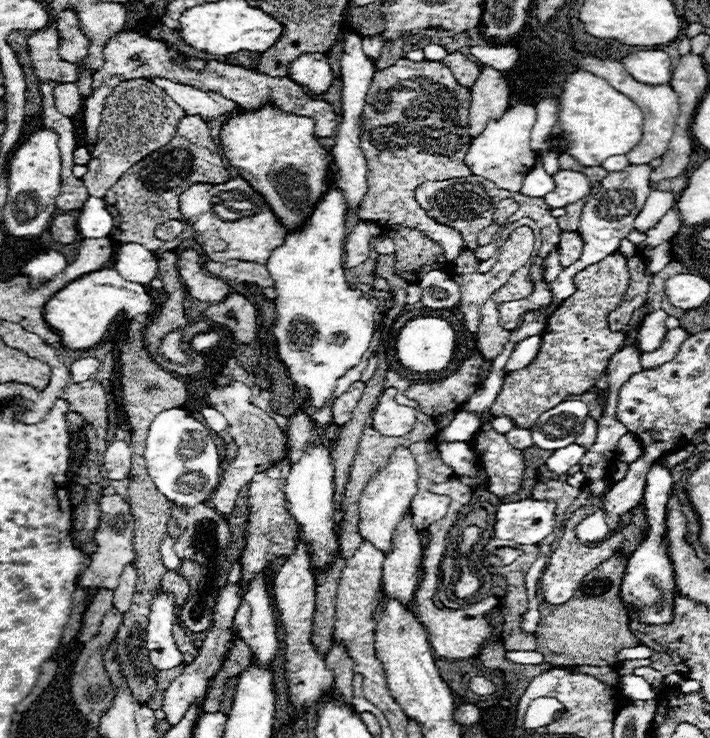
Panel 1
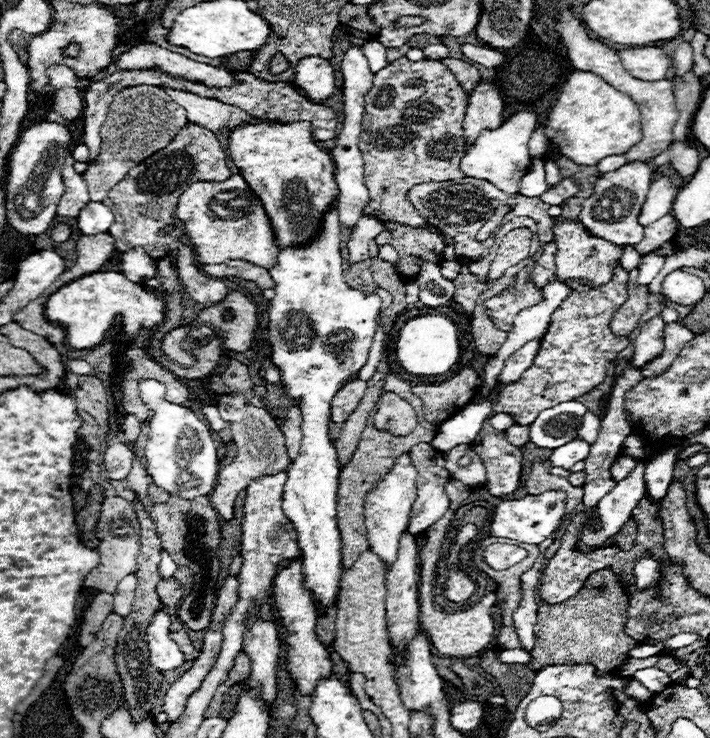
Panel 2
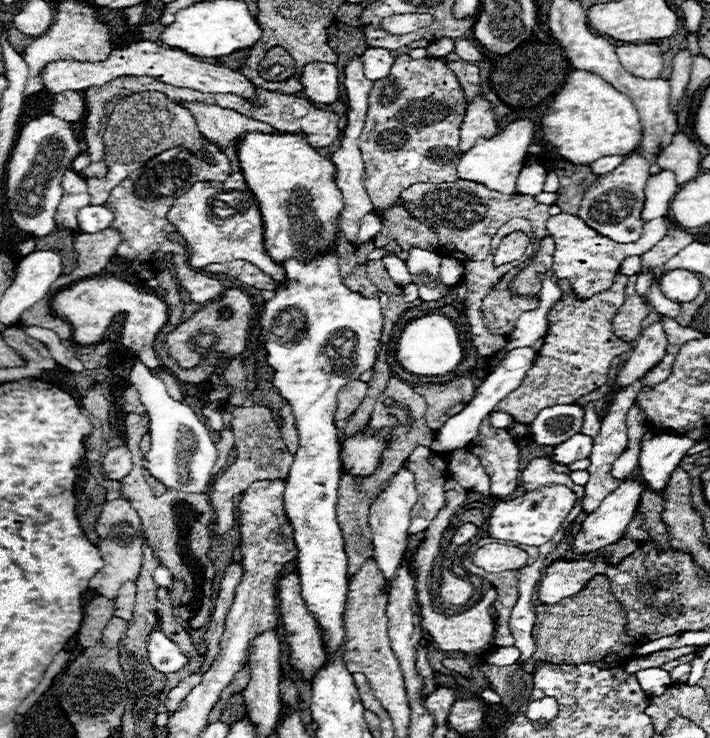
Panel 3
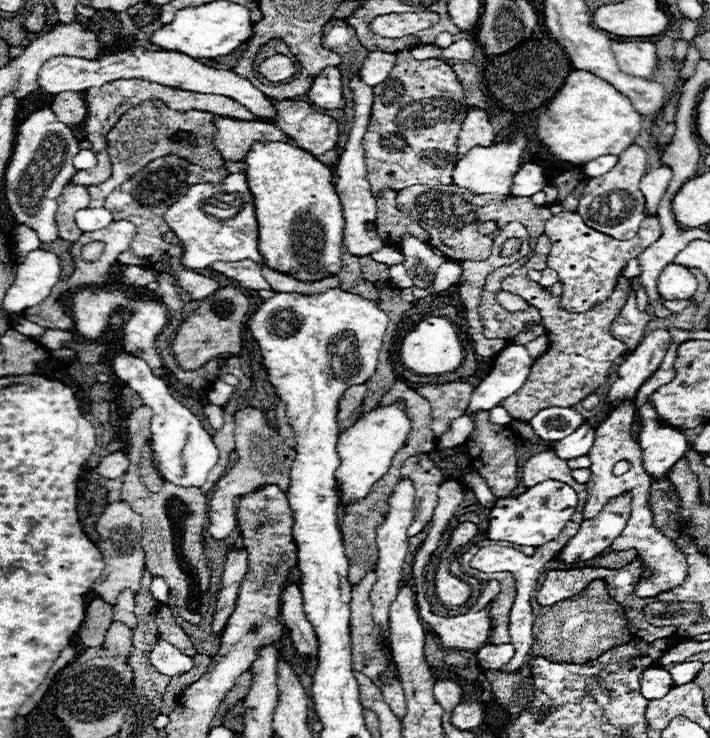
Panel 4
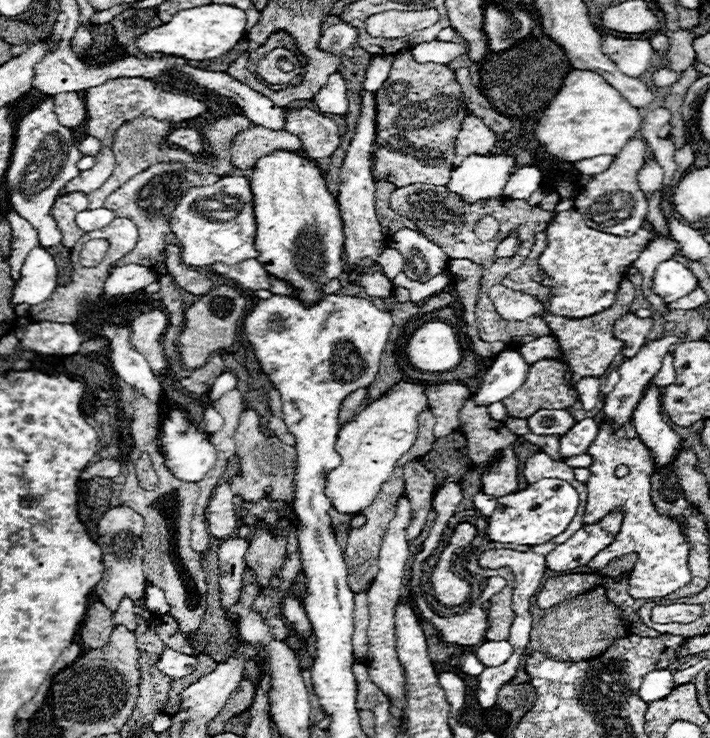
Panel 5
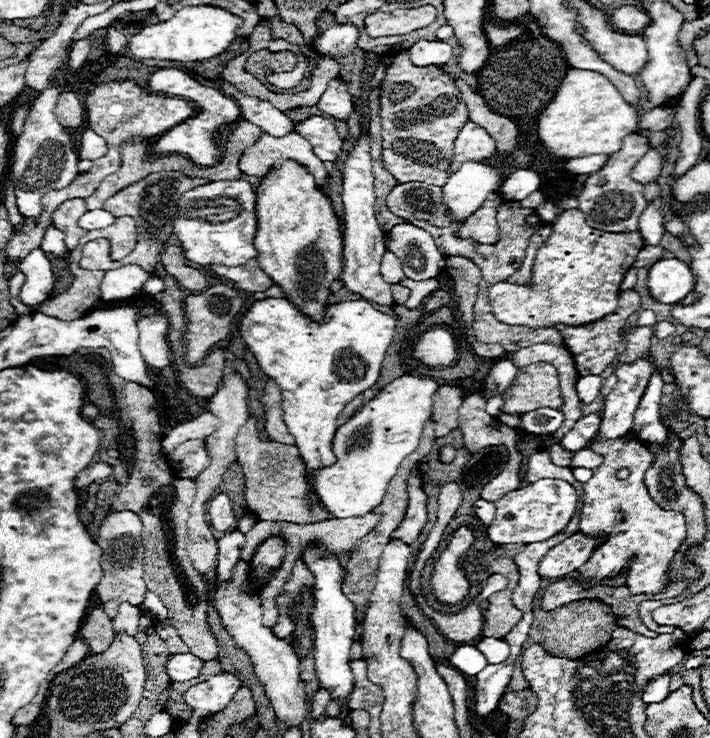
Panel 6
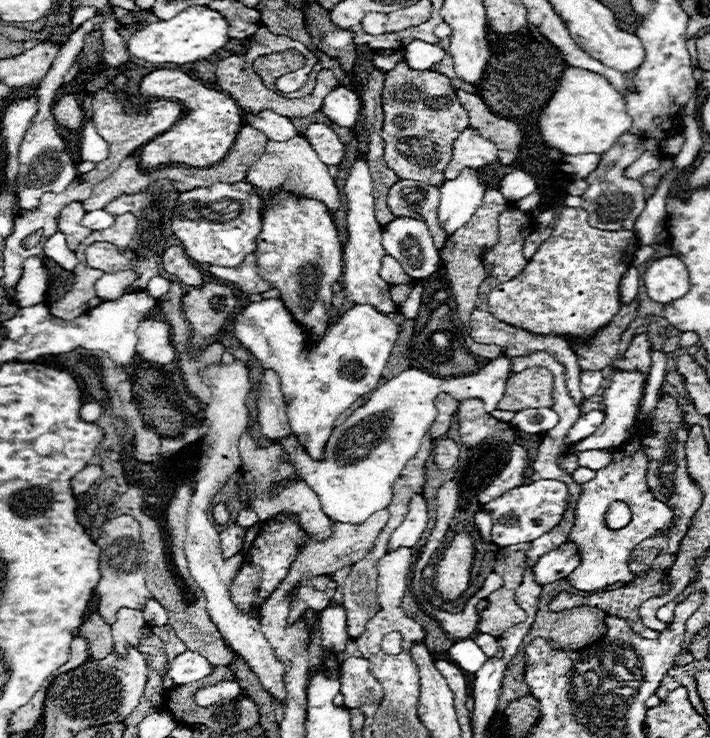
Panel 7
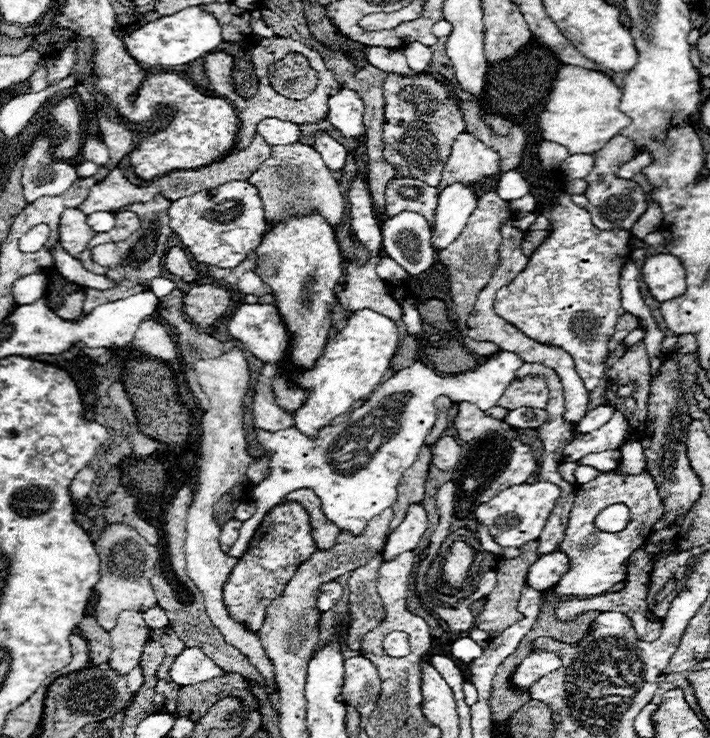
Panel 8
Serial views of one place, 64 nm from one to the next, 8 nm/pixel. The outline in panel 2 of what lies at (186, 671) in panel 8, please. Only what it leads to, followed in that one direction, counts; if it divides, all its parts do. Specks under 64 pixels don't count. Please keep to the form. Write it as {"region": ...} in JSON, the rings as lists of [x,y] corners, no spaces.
{"region":[[[160,604],[146,632],[150,664],[156,670],[174,670],[186,662],[178,644],[170,638],[170,624],[172,624],[172,616],[166,612],[164,604]]]}

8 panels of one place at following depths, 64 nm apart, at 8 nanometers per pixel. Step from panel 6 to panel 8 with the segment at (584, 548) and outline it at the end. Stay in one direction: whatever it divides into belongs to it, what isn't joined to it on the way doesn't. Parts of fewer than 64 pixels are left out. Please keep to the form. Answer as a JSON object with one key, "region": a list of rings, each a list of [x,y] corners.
{"region":[[[550,552],[550,554],[544,554],[540,556],[532,566],[530,566],[530,572],[526,576],[528,584],[532,588],[540,588],[540,590],[546,590],[546,588],[552,588],[560,582],[560,578],[568,572],[570,564],[568,564],[568,556],[564,552]]]}

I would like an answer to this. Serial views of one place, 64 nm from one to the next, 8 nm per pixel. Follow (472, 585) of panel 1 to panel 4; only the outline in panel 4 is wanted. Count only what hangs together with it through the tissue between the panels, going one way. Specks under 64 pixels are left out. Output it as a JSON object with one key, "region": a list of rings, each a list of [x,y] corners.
{"region":[[[446,550],[442,554],[442,560],[438,564],[438,572],[436,572],[436,596],[442,604],[448,606],[462,606],[468,598],[470,598],[470,586],[456,578],[450,570],[448,570],[448,556],[452,552]]]}

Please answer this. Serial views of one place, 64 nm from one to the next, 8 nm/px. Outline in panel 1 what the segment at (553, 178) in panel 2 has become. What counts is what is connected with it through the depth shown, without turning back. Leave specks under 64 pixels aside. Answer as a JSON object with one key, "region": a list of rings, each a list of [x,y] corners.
{"region":[[[548,148],[548,150],[544,150],[542,154],[540,154],[540,162],[542,162],[542,166],[548,170],[548,174],[552,176],[560,166],[558,166],[558,152],[554,150],[554,148]]]}

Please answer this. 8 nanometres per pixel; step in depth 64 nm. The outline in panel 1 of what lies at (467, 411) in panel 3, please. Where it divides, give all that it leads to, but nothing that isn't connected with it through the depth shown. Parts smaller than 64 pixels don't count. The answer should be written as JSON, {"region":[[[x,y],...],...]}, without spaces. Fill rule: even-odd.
{"region":[[[538,334],[538,336],[528,336],[528,338],[520,340],[520,344],[514,346],[512,356],[508,358],[506,372],[514,372],[514,370],[518,370],[518,368],[528,366],[528,364],[536,358],[536,354],[538,354],[540,342],[542,342],[542,336],[540,336],[540,334]],[[458,412],[456,418],[450,422],[450,426],[446,426],[440,434],[438,440],[472,440],[472,436],[478,432],[480,428],[480,418],[476,418],[476,414],[468,414],[468,412]]]}

